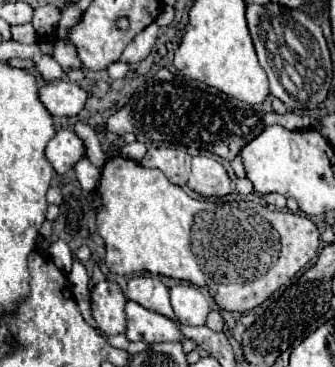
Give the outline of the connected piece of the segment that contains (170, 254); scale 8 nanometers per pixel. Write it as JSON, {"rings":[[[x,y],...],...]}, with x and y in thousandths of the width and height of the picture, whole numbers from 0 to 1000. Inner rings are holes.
{"rings":[[[337,428],[307,450],[290,520],[307,537],[307,569],[290,580],[290,629],[313,657],[313,722],[331,744],[391,749],[403,738],[445,738],[564,766],[612,782],[642,826],[690,853],[731,853],[797,820],[949,689],[952,629],[910,586],[809,575],[761,548],[588,548],[534,504],[504,499],[475,460],[439,460],[367,428]]]}

